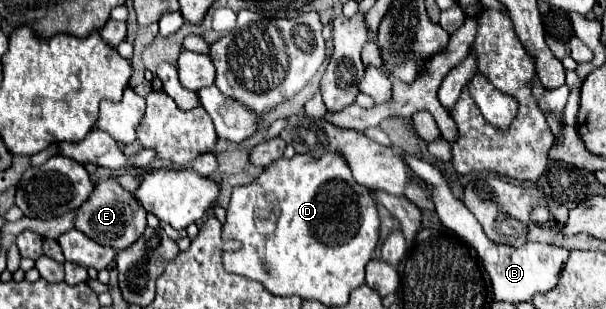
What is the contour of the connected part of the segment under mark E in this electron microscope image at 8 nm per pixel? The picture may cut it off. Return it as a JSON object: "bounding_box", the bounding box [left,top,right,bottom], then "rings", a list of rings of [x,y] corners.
{"bounding_box":[75,178,145,250],"rings":[[[101,178],[95,182],[95,190],[89,194],[87,202],[83,202],[81,208],[77,208],[75,216],[75,228],[89,236],[91,240],[111,246],[115,250],[129,248],[145,230],[145,210],[135,202],[135,194],[125,190],[115,178]]]}

